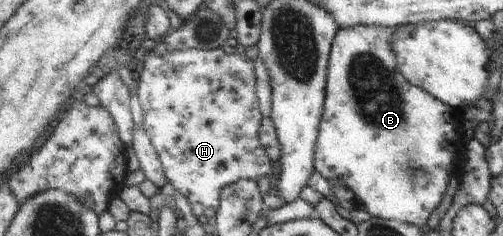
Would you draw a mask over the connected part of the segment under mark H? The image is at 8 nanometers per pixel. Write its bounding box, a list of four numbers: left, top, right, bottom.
[135,42,277,214]

